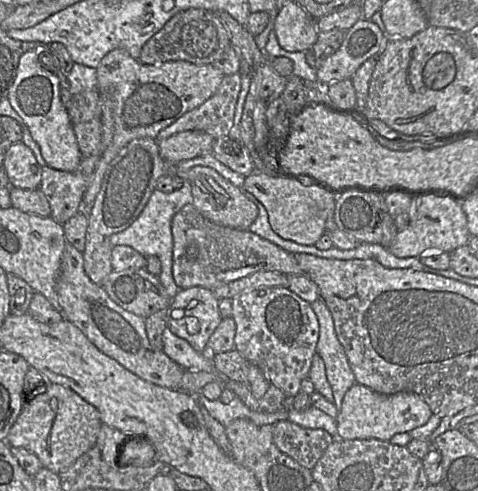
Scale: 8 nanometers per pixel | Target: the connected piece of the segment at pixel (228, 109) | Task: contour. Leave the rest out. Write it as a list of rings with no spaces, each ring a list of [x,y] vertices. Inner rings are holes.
[[[239,72],[225,75],[216,92],[208,100],[161,130],[155,141],[160,142],[178,132],[189,130],[203,131],[215,139],[227,136],[233,126],[240,89]]]

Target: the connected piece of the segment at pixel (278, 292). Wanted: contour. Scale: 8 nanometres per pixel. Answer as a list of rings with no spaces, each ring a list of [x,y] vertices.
[[[261,286],[232,299],[231,317],[236,323],[235,350],[258,366],[286,397],[296,396],[301,381],[308,378],[319,338],[319,322],[311,303],[287,287]]]

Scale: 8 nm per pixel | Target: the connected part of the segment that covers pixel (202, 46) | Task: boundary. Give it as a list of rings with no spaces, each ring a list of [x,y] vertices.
[[[191,8],[175,14],[142,47],[139,61],[155,65],[169,61],[186,61],[195,65],[212,64],[231,45],[228,33],[215,12]]]

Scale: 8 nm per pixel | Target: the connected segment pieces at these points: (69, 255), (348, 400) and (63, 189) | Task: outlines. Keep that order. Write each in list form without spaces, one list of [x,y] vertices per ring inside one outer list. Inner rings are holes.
[[[67,241],[62,255],[56,291],[64,318],[78,327],[102,353],[149,383],[172,390],[181,390],[185,369],[171,360],[162,350],[157,350],[150,344],[146,333],[145,318],[116,304],[103,287],[95,284],[88,277],[84,269],[83,253]]]
[[[355,383],[345,393],[336,417],[337,431],[343,440],[377,439],[389,441],[398,433],[410,432],[427,423],[432,411],[421,396],[414,392],[379,394]]]
[[[101,155],[84,157],[74,172],[41,166],[38,189],[47,197],[51,208],[50,217],[55,222],[63,225],[78,212],[100,157]]]

